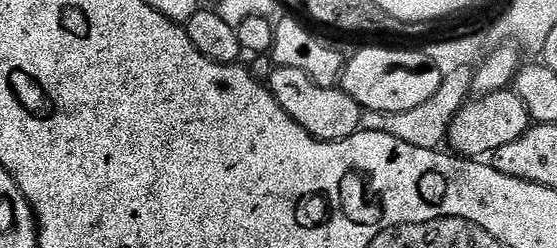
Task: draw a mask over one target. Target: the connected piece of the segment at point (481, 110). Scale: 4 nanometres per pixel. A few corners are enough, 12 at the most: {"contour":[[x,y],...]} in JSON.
{"contour":[[517,93],[470,100],[447,145],[488,158],[531,127]]}

